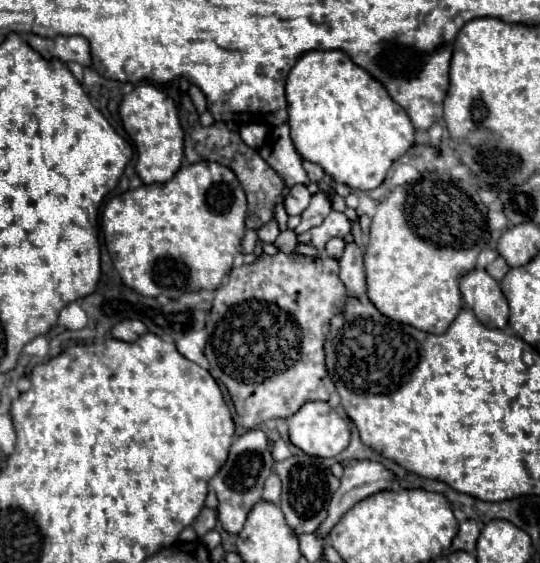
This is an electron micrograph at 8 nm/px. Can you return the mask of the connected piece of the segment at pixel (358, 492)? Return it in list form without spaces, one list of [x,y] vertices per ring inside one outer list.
[[[355,460],[349,464],[353,464],[353,466],[345,466],[343,476],[341,476],[341,486],[331,498],[329,516],[317,530],[317,534],[321,534],[321,536],[327,536],[331,532],[331,528],[339,522],[339,518],[359,500],[363,500],[371,494],[377,494],[381,490],[391,490],[391,486],[393,486],[395,476],[381,462]]]

